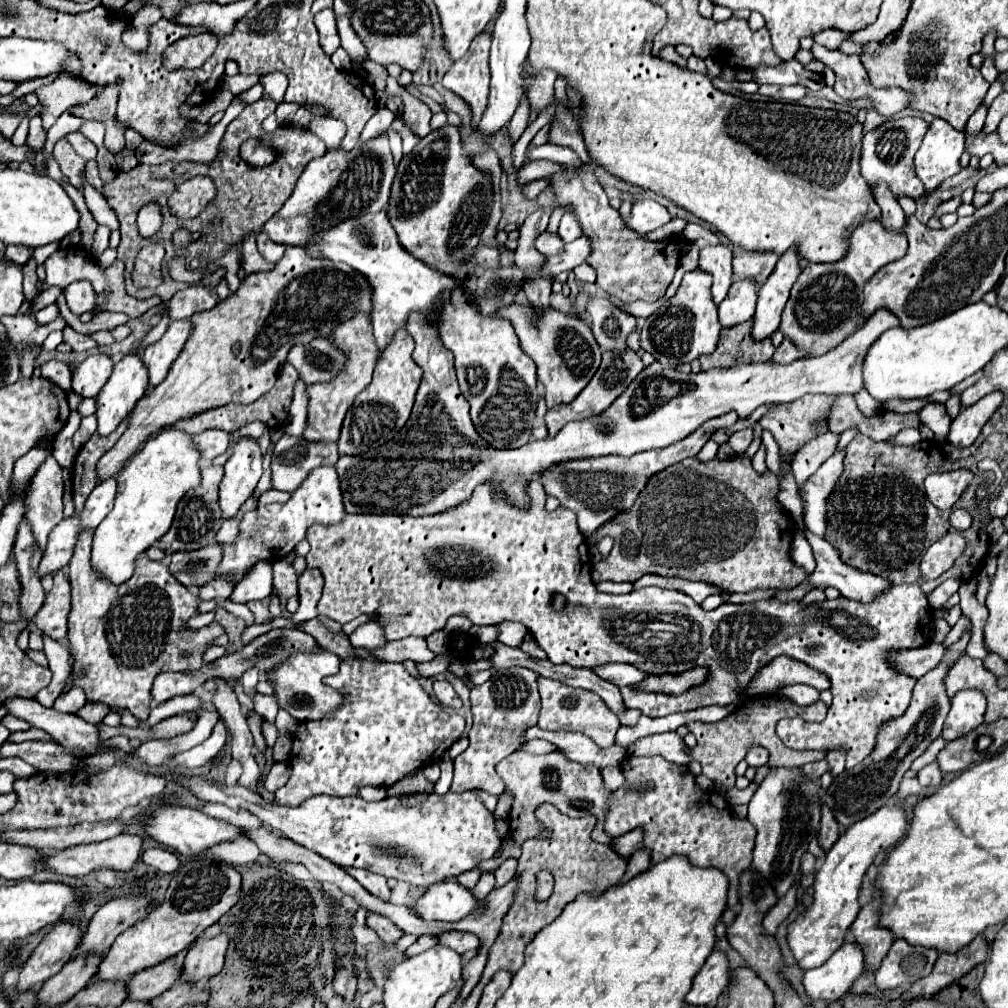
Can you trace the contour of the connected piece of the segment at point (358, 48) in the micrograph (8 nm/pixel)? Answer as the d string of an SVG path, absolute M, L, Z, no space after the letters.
M338 18L336 20L336 26L338 26L338 36L340 36L340 46L350 54L352 58L352 68L358 70L358 72L364 72L362 66L356 62L356 58L362 58L366 56L366 50L364 50L364 44L362 40L356 36L356 32L352 30L350 26L350 20L348 18Z

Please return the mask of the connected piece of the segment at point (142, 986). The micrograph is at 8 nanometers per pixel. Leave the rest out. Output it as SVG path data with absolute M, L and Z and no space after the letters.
M168 958L152 968L146 968L130 978L132 984L128 988L128 998L152 1000L162 992L166 992L170 986L174 986L180 974L182 974L182 968L176 966L174 958Z

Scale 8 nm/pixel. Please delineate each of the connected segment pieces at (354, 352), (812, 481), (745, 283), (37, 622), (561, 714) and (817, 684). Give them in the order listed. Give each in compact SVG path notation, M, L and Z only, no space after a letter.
M356 312L356 316L338 324L332 332L332 344L336 344L336 348L340 348L348 360L334 380L306 386L308 420L306 420L306 430L302 436L310 442L336 442L338 440L344 414L352 406L352 400L356 398L356 394L362 392L370 384L376 358L378 358L378 348L376 348L374 334L372 334L372 322L370 322L370 316L364 316L364 312Z
M834 452L798 490L804 502L804 526L818 536L826 530L826 500L842 474L842 460L844 452Z
M738 280L730 286L728 296L718 306L718 320L722 328L732 328L754 316L758 286L752 280Z
M58 572L54 576L52 590L46 594L42 608L34 618L34 626L52 640L66 642L68 614L70 614L70 582L64 576L64 572Z
M538 678L538 686L540 686L540 696L542 696L542 710L540 710L540 720L538 726L544 730L572 730L572 732L582 732L586 736L590 736L600 748L608 748L614 744L614 736L616 736L616 728L620 728L620 722L616 718L616 714L606 706L606 702L590 692L590 690L580 690L580 688L572 688L566 686L558 680L550 680L550 678Z
M780 656L778 660L770 662L764 670L760 670L760 674L756 674L756 682L750 692L778 692L782 686L800 682L810 684L820 692L830 688L830 680L822 672L812 670L802 662Z

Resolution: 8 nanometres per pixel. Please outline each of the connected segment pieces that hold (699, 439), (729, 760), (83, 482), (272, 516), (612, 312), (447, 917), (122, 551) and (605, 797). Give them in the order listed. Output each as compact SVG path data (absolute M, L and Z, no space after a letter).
M728 412L726 416L708 420L698 430L694 430L692 434L688 434L684 440L680 440L676 444L670 444L670 446L658 448L658 450L640 452L634 456L602 456L602 458L564 462L564 464L558 464L552 470L544 472L540 480L544 484L546 494L556 496L564 508L570 508L578 516L580 532L584 536L590 536L592 532L596 532L596 528L600 528L608 520L612 520L612 516L632 508L632 504L636 502L636 496L644 490L644 484L650 480L650 476L660 472L662 468L670 468L672 464L678 464L684 458L696 456L716 430L736 424L736 420L738 420L736 412Z
M774 698L774 700L766 700L766 702L756 702L750 706L742 706L740 710L732 712L730 716L726 716L724 720L716 722L716 724L700 724L694 722L688 726L688 730L696 736L698 744L694 750L690 750L692 758L698 760L702 764L702 774L708 776L714 782L722 782L724 790L734 786L736 774L734 768L740 760L744 760L750 744L764 744L768 748L768 752L772 754L772 766L804 766L816 760L824 760L826 751L798 751L790 750L782 744L782 740L776 734L776 724L782 718L802 718L806 722L822 722L826 716L828 706L819 700L812 706L796 706L784 698Z
M124 420L110 436L100 438L98 434L94 434L78 452L76 462L74 462L74 504L76 504L76 512L80 512L84 508L86 498L90 496L90 492L96 486L96 464L98 460L116 444L116 440L124 434L128 426L128 420Z
M320 466L314 468L306 480L292 492L290 500L284 504L268 504L258 506L252 512L246 512L240 520L240 532L234 544L224 544L224 556L220 562L220 568L216 570L214 578L230 576L234 582L240 582L254 564L258 562L276 562L284 556L288 556L294 546L304 540L308 526L312 524L340 524L340 520L346 516L344 504L342 504L342 492L338 474L332 466Z
M592 298L586 306L590 328L602 350L622 352L626 346L626 336L634 330L636 318L616 308L606 298Z
M446 880L424 890L412 910L424 920L458 922L468 914L478 912L478 904L480 900L476 900L470 890L454 880Z
M164 430L146 440L140 452L124 464L116 476L118 490L114 508L94 532L92 570L100 578L106 578L116 586L132 578L136 558L168 532L178 500L200 484L198 460L200 452L194 448L190 436Z
M516 750L514 754L506 756L496 766L496 772L504 780L506 790L512 792L512 796L514 796L508 826L510 826L510 832L512 832L512 838L516 840L516 844L522 844L524 840L530 840L534 836L548 838L548 830L540 828L540 824L536 824L536 816L534 816L536 808L540 804L546 804L546 802L556 804L556 808L562 814L572 816L572 818L590 816L590 814L596 816L598 824L596 824L596 828L592 832L592 840L608 844L608 846L612 844L612 838L602 832L604 818L606 818L606 804L612 800L612 794L608 794L604 790L604 782L602 782L598 766L570 762L560 752L536 756L536 754L530 754L530 752L524 752L524 750Z

